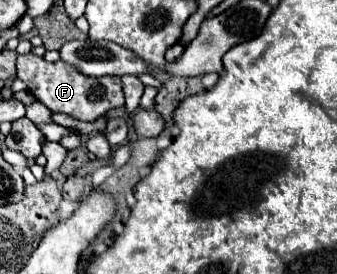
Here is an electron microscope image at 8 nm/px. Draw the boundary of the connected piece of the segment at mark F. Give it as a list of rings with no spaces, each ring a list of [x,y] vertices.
[[[33,53],[19,55],[17,77],[23,79],[27,83],[27,89],[35,95],[35,99],[47,105],[53,113],[65,113],[79,121],[95,121],[109,109],[125,105],[119,77],[87,77],[81,75],[77,69],[69,67],[67,63],[61,61],[49,63],[43,57],[37,57]]]

